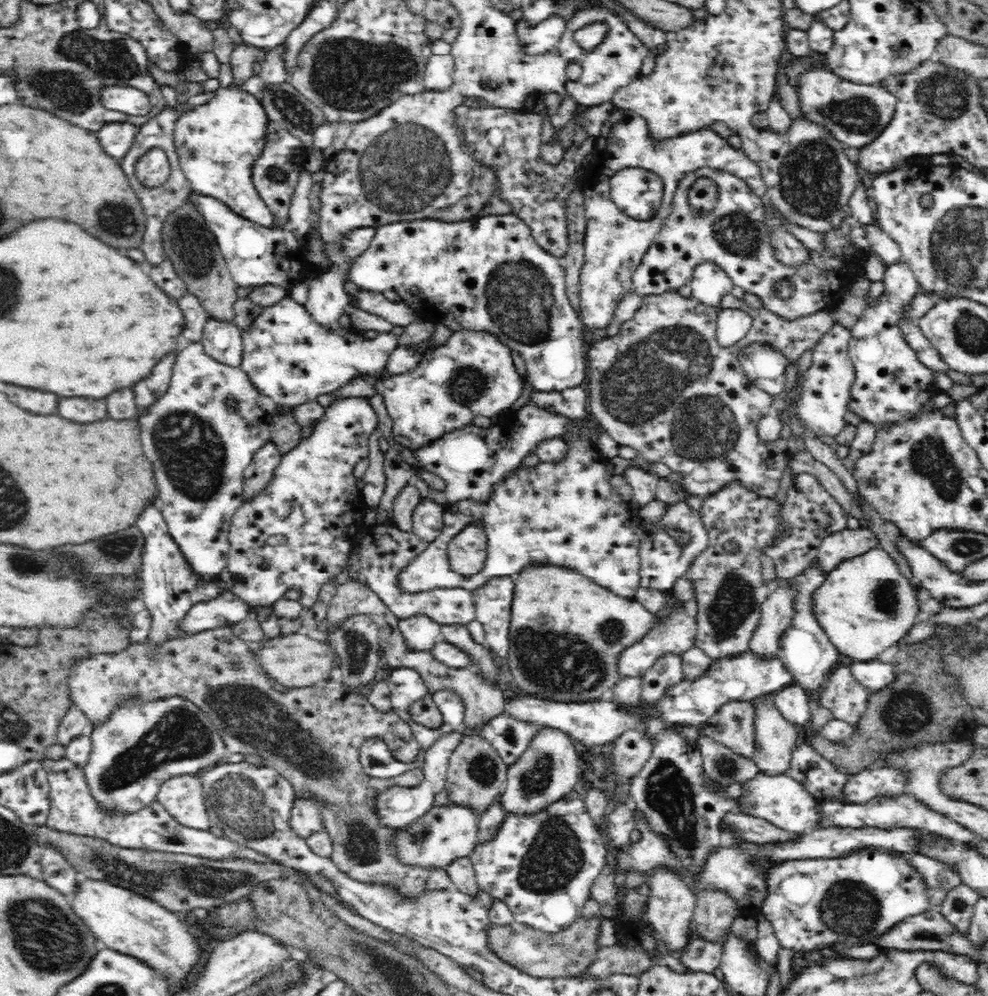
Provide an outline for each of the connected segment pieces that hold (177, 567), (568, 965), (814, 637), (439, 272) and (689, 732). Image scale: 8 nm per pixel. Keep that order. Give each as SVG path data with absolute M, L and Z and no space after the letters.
M146 502L144 510L138 514L138 528L146 535L146 542L142 548L142 574L140 574L140 589L144 604L152 613L152 628L148 632L148 641L154 643L169 641L177 638L179 620L190 610L191 606L199 602L214 600L216 596L228 592L228 583L221 575L204 579L202 575L192 569L188 559L180 550L180 546L170 535L162 511L156 503Z
M578 915L574 922L555 933L536 930L516 919L505 925L490 922L487 948L506 964L536 978L580 977L594 964L598 950L606 947L598 941L602 919Z
M814 563L802 571L800 575L793 579L780 579L772 582L773 585L786 584L794 581L798 589L798 598L796 598L796 616L790 628L782 634L779 640L780 644L776 657L784 663L792 680L798 686L801 686L810 697L816 697L818 692L824 688L829 678L830 668L840 662L840 653L838 649L830 642L827 634L818 626L813 614L811 614L811 594L813 590L823 581L826 574L823 574Z
M510 214L482 215L473 219L460 219L458 221L446 220L416 220L416 222L393 222L378 227L376 234L370 242L368 249L353 264L349 272L349 279L360 289L368 292L384 292L393 290L400 296L401 301L412 308L421 320L430 321L434 325L445 324L453 331L467 330L467 332L486 332L495 336L505 344L514 354L518 353L526 363L527 380L534 389L542 392L561 391L583 384L586 378L586 352L584 352L583 322L572 309L567 299L566 272L562 257L556 257L543 250L533 238L529 226L517 216Z
M734 701L721 706L719 712L706 720L700 726L686 726L682 724L670 725L672 733L678 735L686 745L697 745L700 738L706 737L720 745L730 748L736 754L753 760L757 752L757 718L759 708L754 701Z

